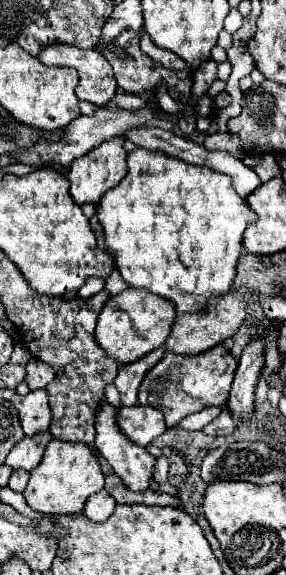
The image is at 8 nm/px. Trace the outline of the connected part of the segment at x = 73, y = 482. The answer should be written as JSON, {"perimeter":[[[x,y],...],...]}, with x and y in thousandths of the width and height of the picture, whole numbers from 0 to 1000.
{"perimeter":[[[185,762],[164,779],[143,807],[115,814],[101,824],[101,842],[80,856],[108,887],[143,894],[269,894],[290,890],[297,873],[318,859],[360,852],[360,824],[339,797],[304,772],[283,769],[213,769]]]}

